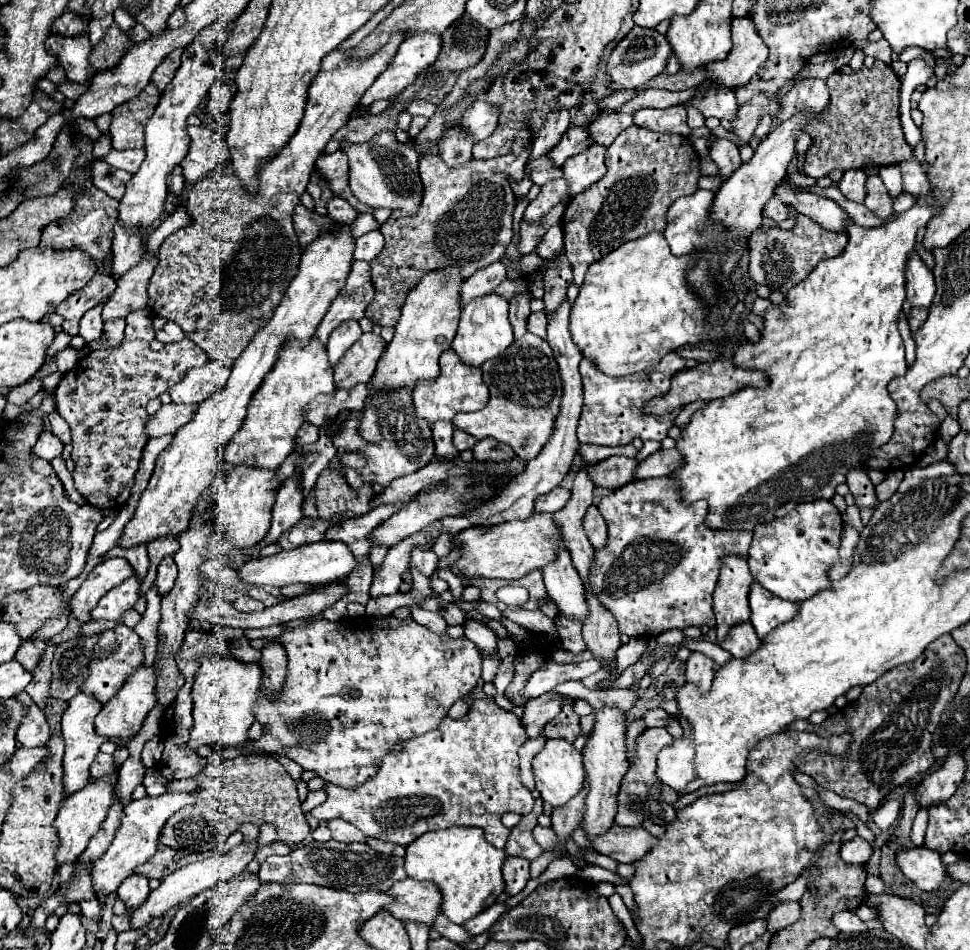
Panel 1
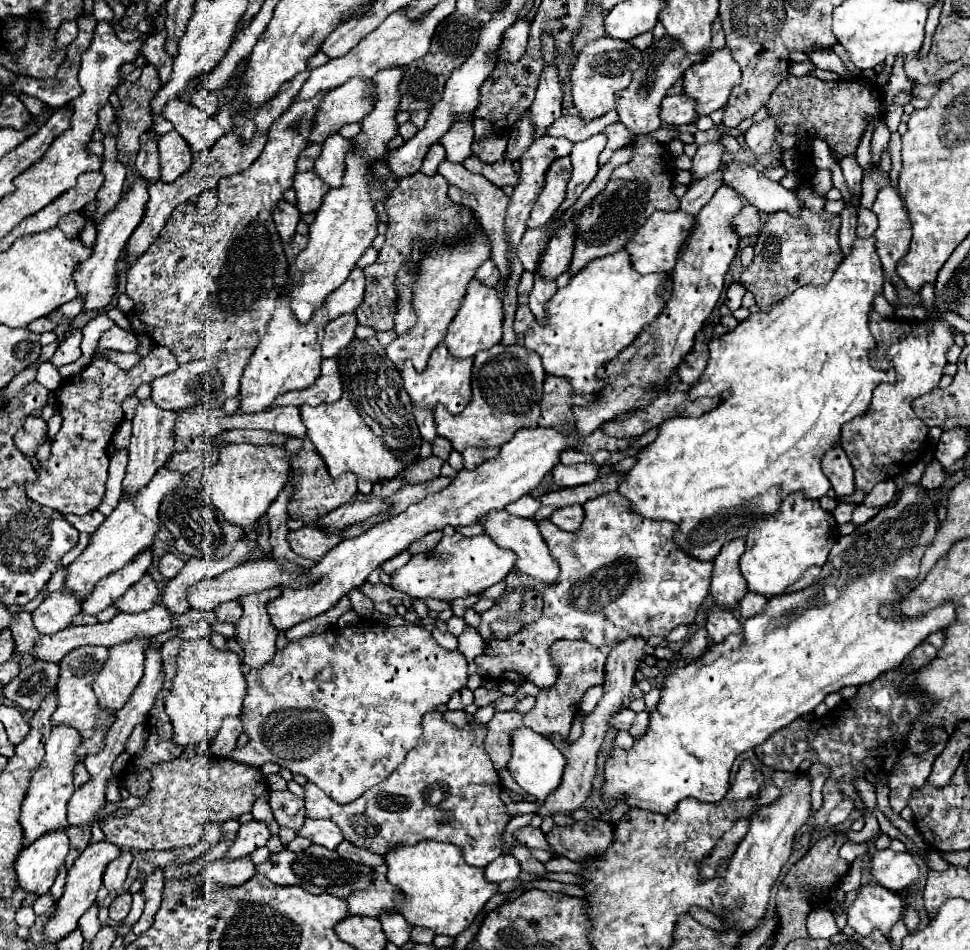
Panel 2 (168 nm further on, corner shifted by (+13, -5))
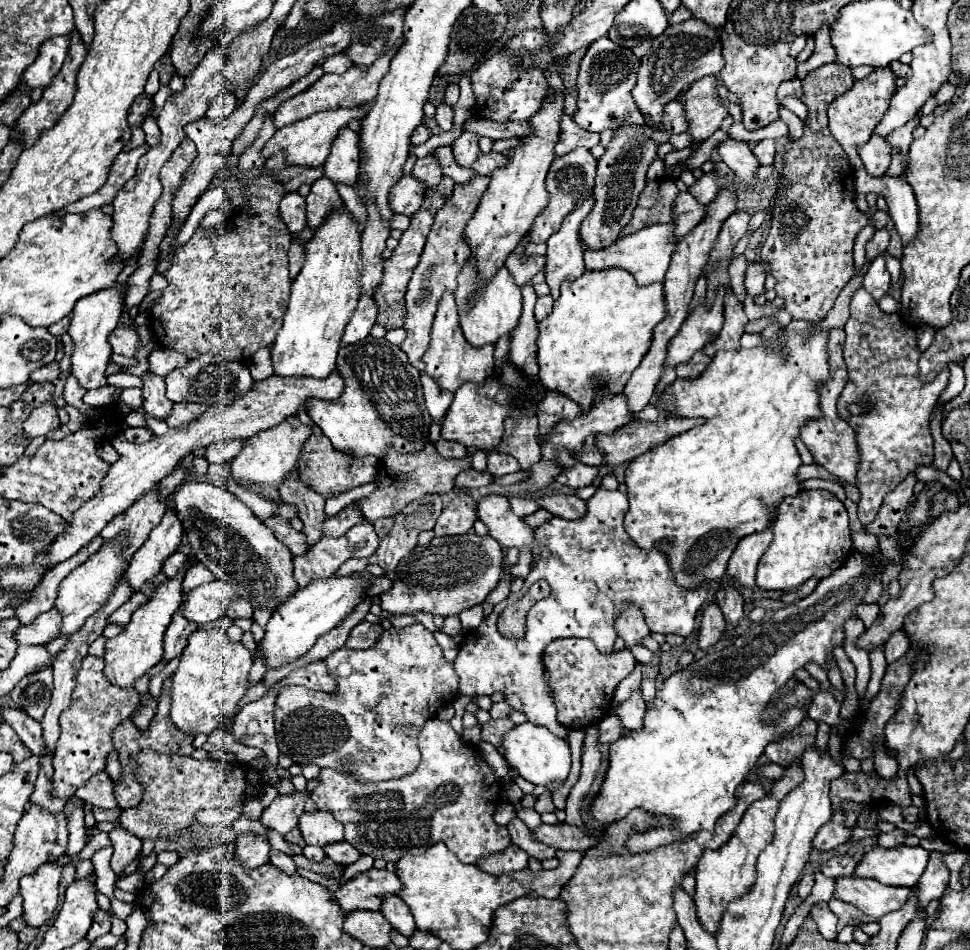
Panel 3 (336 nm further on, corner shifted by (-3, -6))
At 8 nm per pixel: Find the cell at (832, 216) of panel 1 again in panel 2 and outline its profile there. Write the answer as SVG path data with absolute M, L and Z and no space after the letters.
M730 159L720 165L724 175L724 185L730 185L744 199L748 199L760 213L788 211L790 215L800 215L800 205L794 191L784 189L780 183L766 179L746 161Z

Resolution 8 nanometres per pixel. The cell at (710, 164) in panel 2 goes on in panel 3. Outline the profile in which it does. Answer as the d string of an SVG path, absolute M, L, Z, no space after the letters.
M712 170L708 174L704 174L700 180L696 180L696 184L690 188L690 194L702 202L702 204L710 204L716 194L720 192L720 182L718 182L718 172Z

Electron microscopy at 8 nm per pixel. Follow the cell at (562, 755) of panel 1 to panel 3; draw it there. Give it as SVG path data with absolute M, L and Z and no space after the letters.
M524 722L514 726L504 736L504 756L510 766L518 770L518 774L532 782L534 786L548 786L552 782L564 782L570 772L570 748L568 742L554 736L548 728L536 726L532 722Z

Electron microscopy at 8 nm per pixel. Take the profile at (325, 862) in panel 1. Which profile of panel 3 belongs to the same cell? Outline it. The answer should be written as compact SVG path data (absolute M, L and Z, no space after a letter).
M270 850L270 862L272 862L276 868L280 868L282 872L286 872L288 876L294 876L294 874L298 874L298 868L296 868L296 864L294 864L294 862L292 862L292 858L290 858L288 854L284 854L284 852Z

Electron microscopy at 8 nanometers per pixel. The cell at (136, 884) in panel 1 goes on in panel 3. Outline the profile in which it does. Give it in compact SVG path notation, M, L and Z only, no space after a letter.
M116 826L110 832L110 840L112 840L112 846L114 846L110 866L120 876L124 872L124 868L138 858L140 850L142 850L142 840L124 832L124 828L120 828L120 826Z

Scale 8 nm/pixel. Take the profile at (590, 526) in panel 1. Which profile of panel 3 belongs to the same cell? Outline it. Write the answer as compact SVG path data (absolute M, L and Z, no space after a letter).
M552 494L552 496L536 498L536 502L542 508L550 510L554 516L564 518L564 520L580 520L580 516L584 516L584 510L586 510L586 502L582 498L578 498L576 494L572 494L572 496Z

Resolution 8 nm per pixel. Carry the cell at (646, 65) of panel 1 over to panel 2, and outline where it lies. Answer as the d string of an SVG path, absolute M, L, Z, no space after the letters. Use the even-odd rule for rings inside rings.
M598 37L598 39L588 41L582 47L582 51L578 53L578 57L576 57L574 65L572 65L572 71L570 71L572 99L574 99L574 107L578 109L580 119L592 121L592 119L598 119L598 117L606 115L608 111L616 109L614 93L618 89L628 87L630 75L638 67L638 63L642 63L640 51L630 47L630 43L608 39L608 37ZM612 51L616 51L620 55L620 59L610 59Z

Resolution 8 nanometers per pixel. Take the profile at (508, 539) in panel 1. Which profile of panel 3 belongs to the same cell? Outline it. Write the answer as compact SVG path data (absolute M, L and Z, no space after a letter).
M462 534L462 536L444 536L434 538L428 546L414 548L406 558L400 560L396 568L398 578L394 586L380 596L380 606L388 612L396 614L410 614L416 610L430 612L434 616L458 616L462 610L468 610L480 604L488 592L492 592L504 576L504 548L492 536L476 536L476 534Z

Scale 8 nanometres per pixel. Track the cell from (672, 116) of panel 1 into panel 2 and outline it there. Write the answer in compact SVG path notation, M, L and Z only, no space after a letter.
M716 19L712 23L712 45L708 51L704 53L686 53L686 49L672 37L664 35L662 41L656 41L652 43L648 49L642 51L642 63L638 65L638 69L632 73L632 83L622 89L622 91L616 91L616 99L618 99L618 119L620 123L624 123L634 135L642 135L642 133L652 133L660 127L658 123L658 107L660 107L660 101L666 97L666 91L682 77L682 73L694 65L694 63L700 63L704 61L706 57L710 57L716 49L722 49L724 47L724 31L722 31L722 23L720 19Z

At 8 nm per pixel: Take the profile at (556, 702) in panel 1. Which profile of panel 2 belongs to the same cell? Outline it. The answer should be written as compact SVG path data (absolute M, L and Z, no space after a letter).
M516 711L496 713L486 729L484 749L490 755L496 771L504 769L510 759L510 733L522 725L522 715Z

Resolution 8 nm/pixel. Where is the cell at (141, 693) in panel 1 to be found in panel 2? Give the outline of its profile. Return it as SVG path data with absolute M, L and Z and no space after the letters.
M130 639L108 647L108 659L104 661L100 673L94 679L94 693L100 707L108 711L118 711L128 701L136 683L144 675L144 651L148 639Z

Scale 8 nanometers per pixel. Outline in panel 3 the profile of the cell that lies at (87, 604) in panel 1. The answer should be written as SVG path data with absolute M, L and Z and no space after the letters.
M52 608L50 612L40 614L32 624L20 626L16 632L18 644L48 644L60 630L60 610Z

